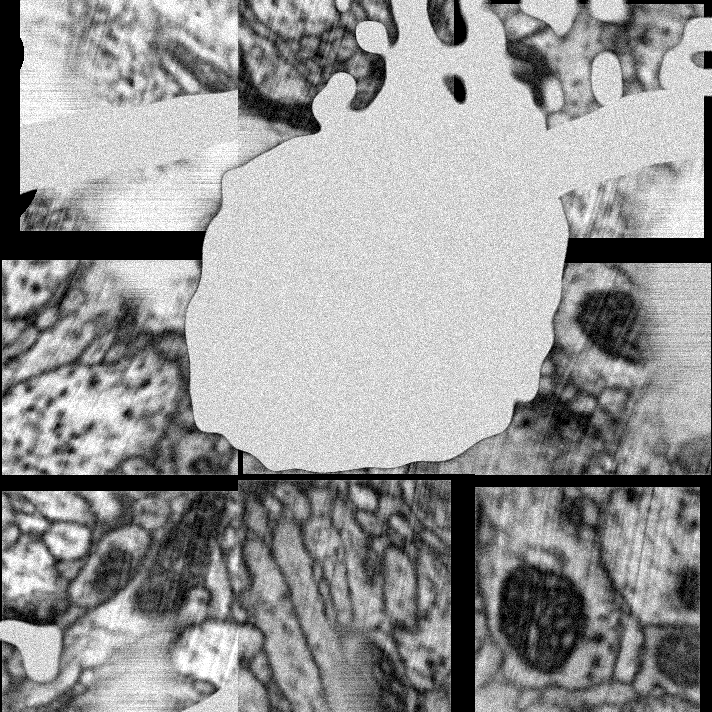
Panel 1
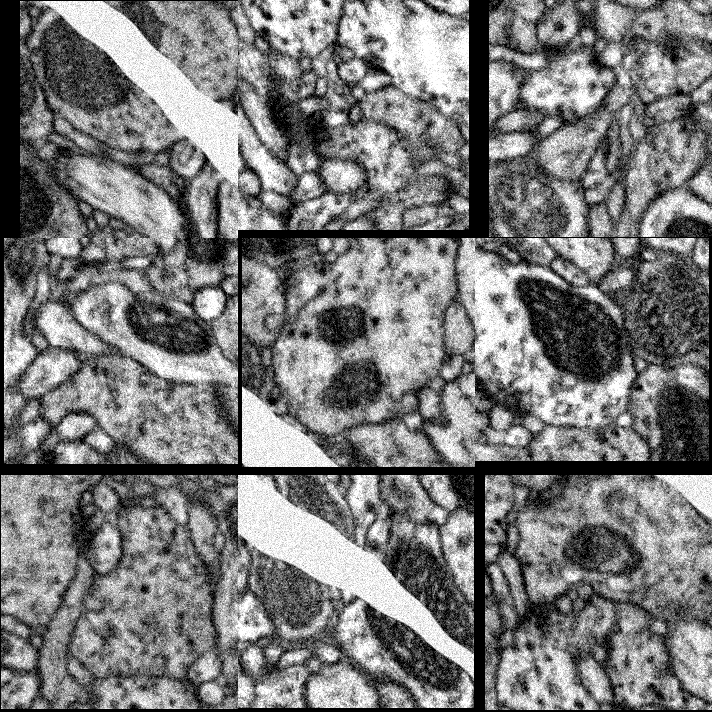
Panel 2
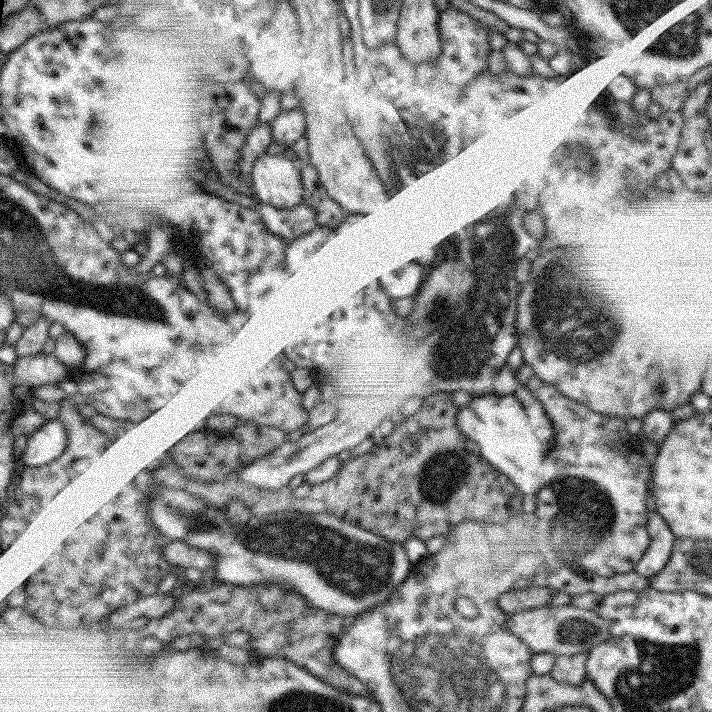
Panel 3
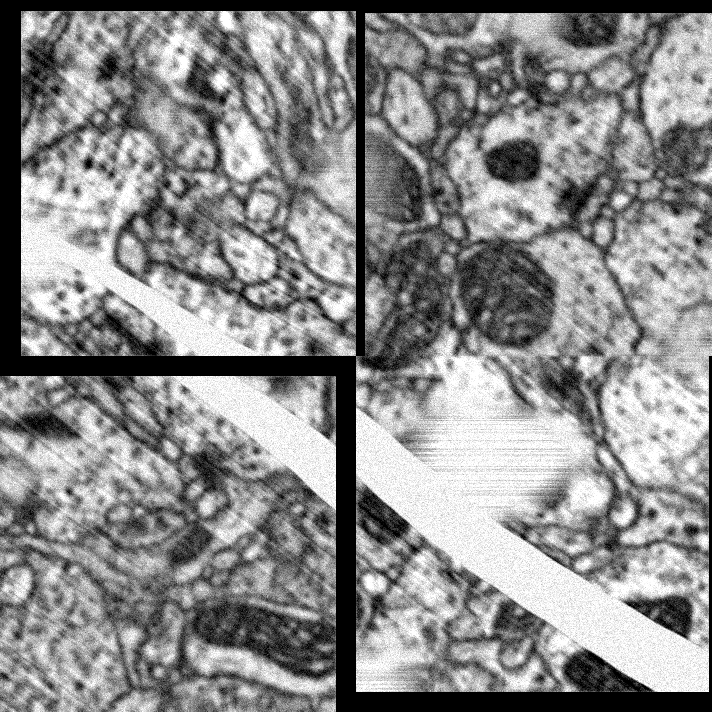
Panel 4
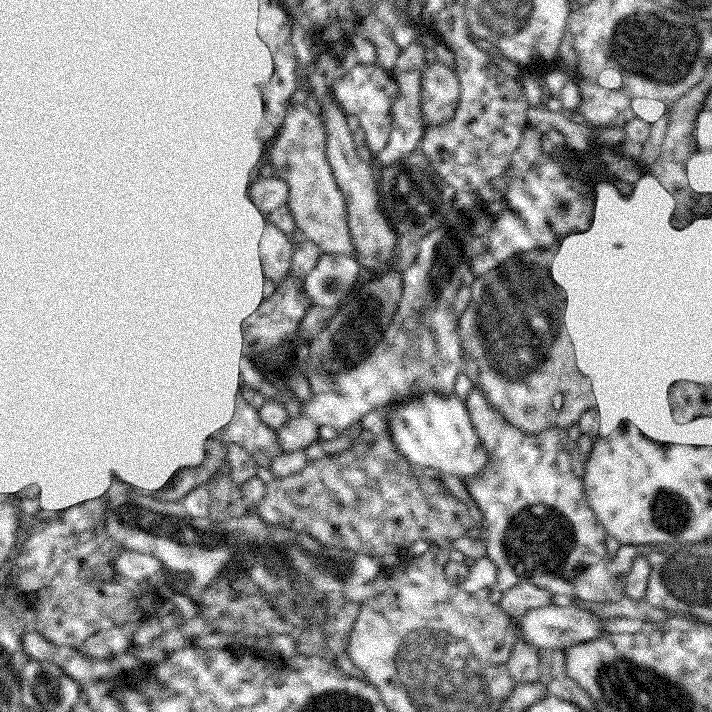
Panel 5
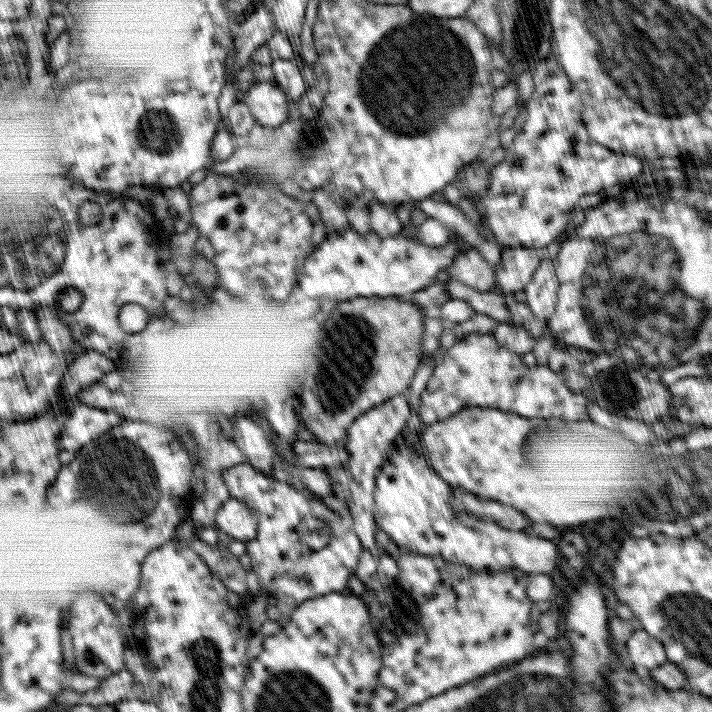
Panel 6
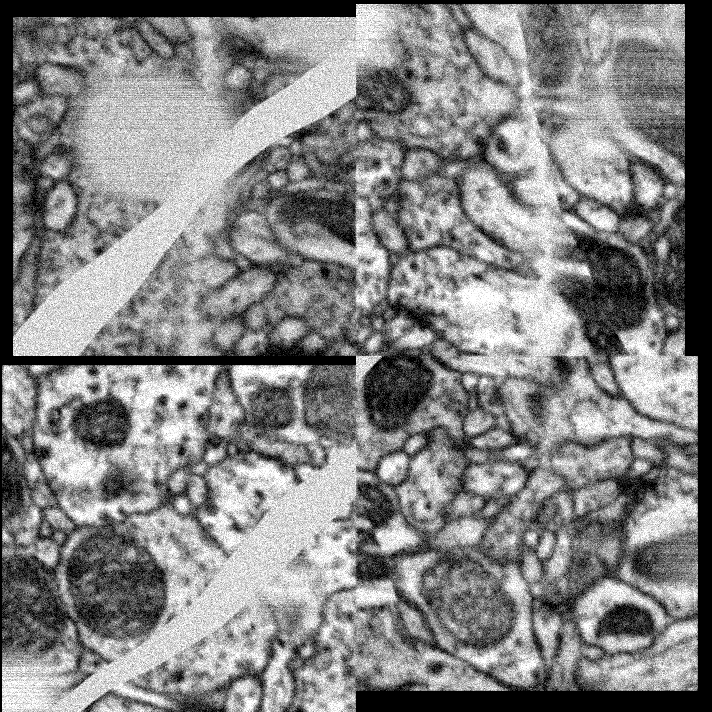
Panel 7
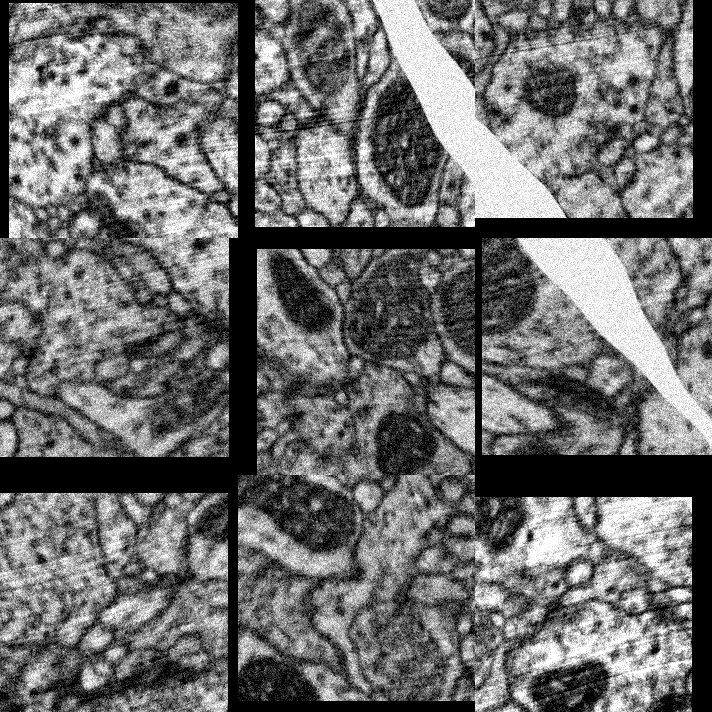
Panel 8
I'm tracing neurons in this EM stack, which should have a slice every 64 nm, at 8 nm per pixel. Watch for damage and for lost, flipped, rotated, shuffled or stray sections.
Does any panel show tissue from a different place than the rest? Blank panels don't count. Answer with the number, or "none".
6

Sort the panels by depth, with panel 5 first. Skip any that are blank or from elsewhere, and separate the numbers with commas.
5, 1, 3, 4, 8, 7, 2

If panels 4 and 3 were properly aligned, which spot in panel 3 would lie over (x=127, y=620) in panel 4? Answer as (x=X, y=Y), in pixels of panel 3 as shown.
(x=184, y=523)

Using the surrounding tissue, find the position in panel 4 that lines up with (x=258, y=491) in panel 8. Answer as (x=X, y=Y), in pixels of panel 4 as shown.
(x=242, y=631)

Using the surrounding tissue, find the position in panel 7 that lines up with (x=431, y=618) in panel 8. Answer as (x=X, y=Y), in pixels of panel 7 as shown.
(x=488, y=553)

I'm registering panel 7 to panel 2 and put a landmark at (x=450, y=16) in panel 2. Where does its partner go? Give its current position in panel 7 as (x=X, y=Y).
(x=493, y=262)

